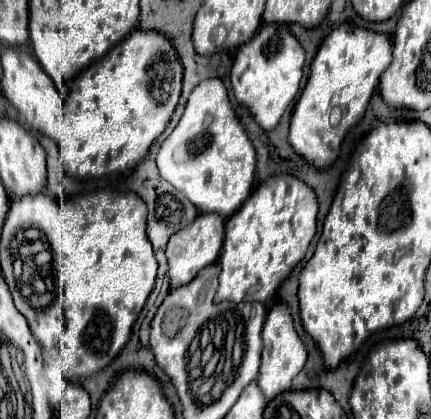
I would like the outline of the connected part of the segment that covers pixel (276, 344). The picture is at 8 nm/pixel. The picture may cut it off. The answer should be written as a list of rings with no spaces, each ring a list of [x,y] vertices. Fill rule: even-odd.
[[[275,304],[269,310],[265,326],[263,326],[263,354],[261,354],[261,366],[259,366],[259,376],[257,376],[257,384],[261,392],[265,394],[265,398],[273,400],[273,396],[289,390],[293,378],[305,366],[305,360],[307,360],[307,352],[301,338],[297,336],[293,328],[289,308],[285,304]]]

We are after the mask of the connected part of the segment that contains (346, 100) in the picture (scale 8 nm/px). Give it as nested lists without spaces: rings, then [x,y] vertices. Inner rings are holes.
[[[353,24],[337,26],[321,44],[307,86],[295,106],[289,128],[291,148],[307,160],[309,166],[329,168],[341,150],[347,132],[363,118],[367,104],[377,88],[381,72],[391,60],[391,40],[387,34],[377,34]]]

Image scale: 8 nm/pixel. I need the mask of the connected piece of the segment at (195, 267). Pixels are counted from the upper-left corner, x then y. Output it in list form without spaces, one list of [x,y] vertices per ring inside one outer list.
[[[199,214],[193,224],[187,224],[179,232],[175,232],[167,244],[167,264],[169,264],[169,280],[171,288],[179,288],[189,284],[205,266],[215,264],[221,252],[221,240],[225,232],[225,220],[217,214]]]

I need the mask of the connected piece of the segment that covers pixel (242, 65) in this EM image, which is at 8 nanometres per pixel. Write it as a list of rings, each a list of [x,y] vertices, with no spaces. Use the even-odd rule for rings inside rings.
[[[269,24],[263,26],[253,40],[245,42],[233,60],[231,84],[235,98],[247,106],[263,130],[273,130],[283,116],[285,108],[293,102],[299,92],[303,78],[305,52],[299,46],[297,38],[291,34],[287,24]]]

